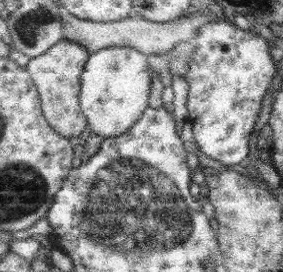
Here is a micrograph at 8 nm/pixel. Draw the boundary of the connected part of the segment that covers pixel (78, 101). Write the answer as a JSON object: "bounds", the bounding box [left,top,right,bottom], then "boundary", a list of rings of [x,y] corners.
{"bounds":[26,39,92,138],"boundary":[[[66,39],[53,46],[46,54],[31,58],[26,66],[41,91],[46,119],[60,134],[68,138],[80,136],[89,128],[89,118],[83,110],[81,94],[83,74],[91,56],[92,52],[88,47]]]}

